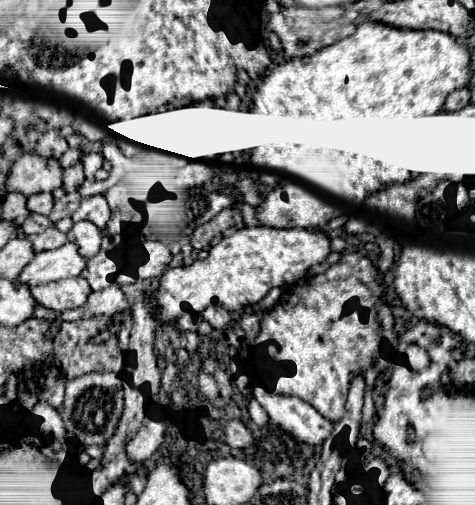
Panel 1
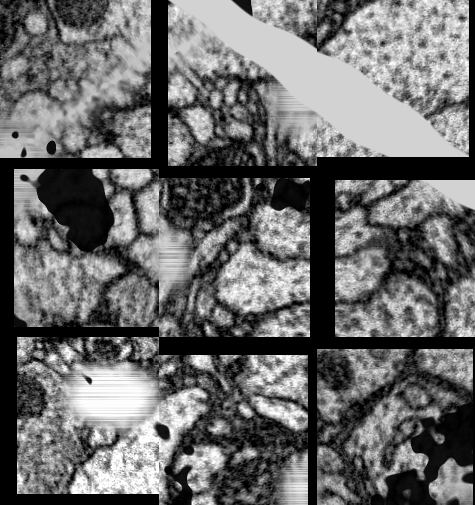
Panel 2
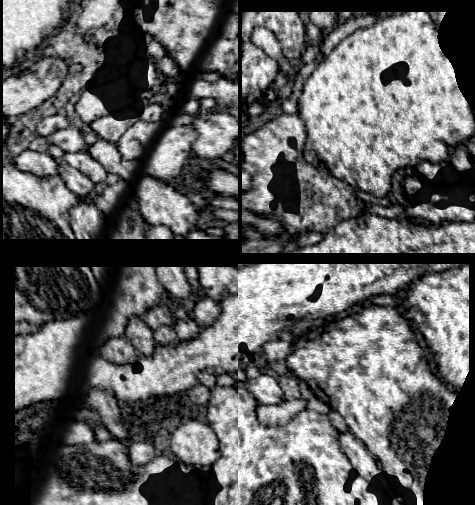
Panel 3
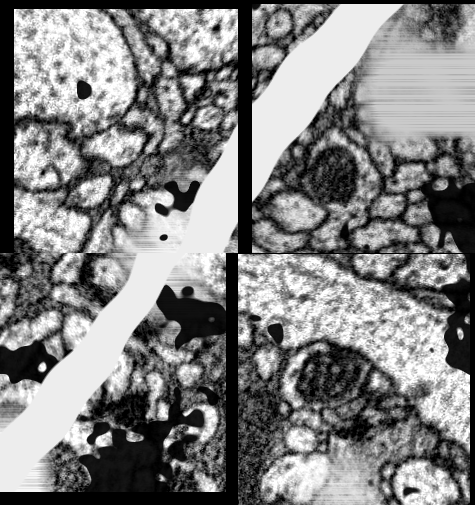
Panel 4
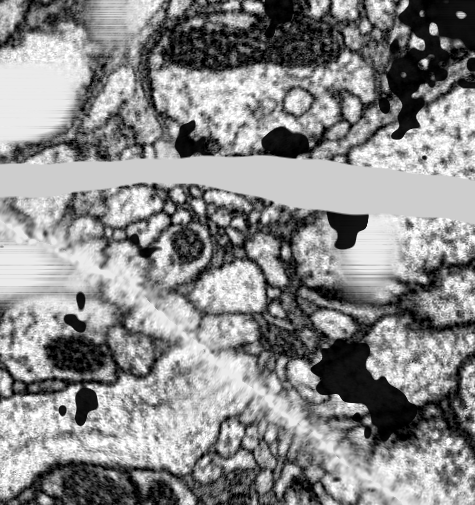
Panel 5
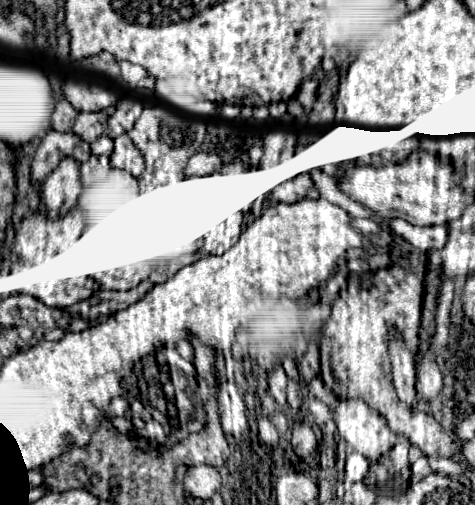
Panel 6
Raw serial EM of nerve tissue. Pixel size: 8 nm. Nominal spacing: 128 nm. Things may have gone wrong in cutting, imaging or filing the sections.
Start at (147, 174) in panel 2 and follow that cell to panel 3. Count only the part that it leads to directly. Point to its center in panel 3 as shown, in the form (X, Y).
(81, 162)

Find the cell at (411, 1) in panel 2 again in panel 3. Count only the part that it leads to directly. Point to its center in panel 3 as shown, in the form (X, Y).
(387, 95)

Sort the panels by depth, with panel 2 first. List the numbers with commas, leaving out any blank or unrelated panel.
2, 1, 6, 4, 5, 3

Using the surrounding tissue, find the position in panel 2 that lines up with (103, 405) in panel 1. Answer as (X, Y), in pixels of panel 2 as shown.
(119, 352)

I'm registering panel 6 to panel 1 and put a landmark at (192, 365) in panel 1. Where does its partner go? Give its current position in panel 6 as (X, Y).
(260, 367)

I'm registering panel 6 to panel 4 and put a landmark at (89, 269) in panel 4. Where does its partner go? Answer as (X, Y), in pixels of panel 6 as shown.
(367, 334)

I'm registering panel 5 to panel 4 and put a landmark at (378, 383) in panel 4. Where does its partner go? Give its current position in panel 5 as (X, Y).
(91, 476)

